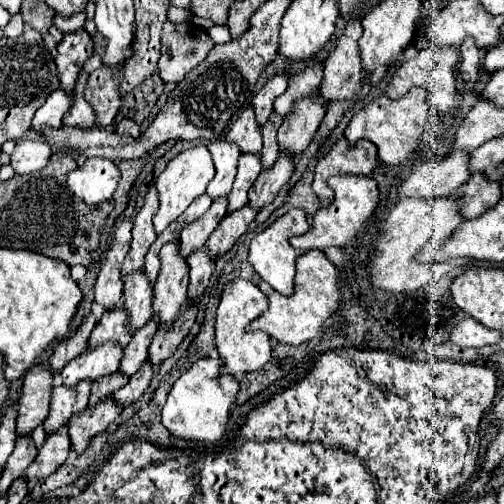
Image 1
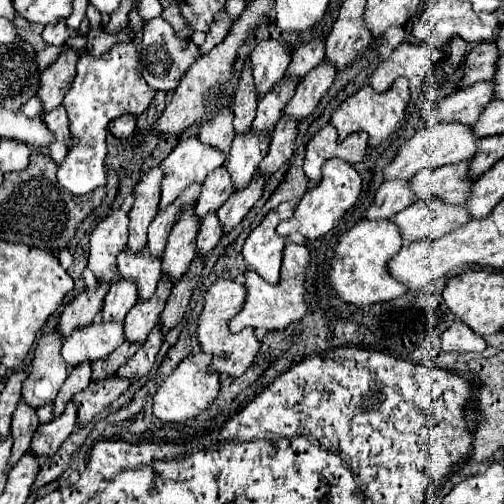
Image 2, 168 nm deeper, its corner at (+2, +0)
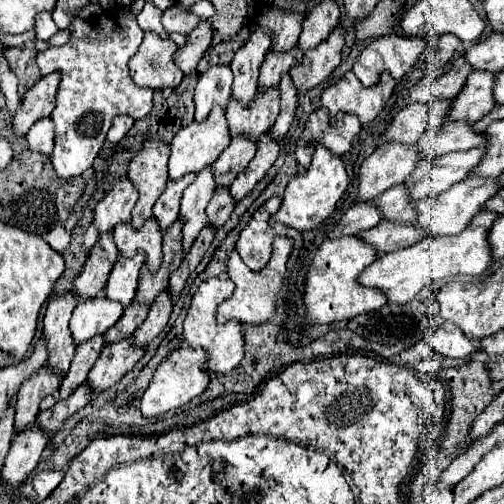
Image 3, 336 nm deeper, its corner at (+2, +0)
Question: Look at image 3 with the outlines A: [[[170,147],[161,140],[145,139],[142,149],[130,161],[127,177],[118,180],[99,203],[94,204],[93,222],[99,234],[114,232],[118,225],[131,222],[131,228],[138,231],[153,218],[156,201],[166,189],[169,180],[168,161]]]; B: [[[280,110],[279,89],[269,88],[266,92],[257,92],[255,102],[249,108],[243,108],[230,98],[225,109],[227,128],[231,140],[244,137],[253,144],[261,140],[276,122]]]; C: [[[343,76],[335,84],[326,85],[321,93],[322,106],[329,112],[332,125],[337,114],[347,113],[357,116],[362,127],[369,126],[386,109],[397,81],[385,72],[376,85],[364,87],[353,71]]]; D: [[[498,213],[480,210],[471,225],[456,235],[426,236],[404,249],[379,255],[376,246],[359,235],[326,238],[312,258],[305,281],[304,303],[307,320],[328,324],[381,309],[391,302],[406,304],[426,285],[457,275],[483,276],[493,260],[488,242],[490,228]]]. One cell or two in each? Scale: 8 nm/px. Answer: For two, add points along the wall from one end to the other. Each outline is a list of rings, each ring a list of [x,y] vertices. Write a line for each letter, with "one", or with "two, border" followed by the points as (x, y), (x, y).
A: two, border (126, 178), (133, 184), (137, 192), (135, 203), (130, 212), (131, 221)
B: one
C: one
D: two, border (379, 256), (357, 278), (360, 283), (366, 286), (379, 288), (386, 295), (388, 301)

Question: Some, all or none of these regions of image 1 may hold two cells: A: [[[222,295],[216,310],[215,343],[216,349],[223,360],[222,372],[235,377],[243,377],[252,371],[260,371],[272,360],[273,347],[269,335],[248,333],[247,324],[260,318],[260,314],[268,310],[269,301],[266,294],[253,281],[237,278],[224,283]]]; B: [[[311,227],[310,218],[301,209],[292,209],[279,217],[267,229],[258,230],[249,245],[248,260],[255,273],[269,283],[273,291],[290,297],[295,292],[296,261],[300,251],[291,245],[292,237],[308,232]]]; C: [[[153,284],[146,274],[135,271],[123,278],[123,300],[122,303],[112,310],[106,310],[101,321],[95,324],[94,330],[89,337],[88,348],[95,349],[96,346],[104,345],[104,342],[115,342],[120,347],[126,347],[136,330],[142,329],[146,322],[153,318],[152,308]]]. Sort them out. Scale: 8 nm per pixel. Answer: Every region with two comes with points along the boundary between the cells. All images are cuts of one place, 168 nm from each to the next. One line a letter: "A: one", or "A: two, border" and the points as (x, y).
A: one
B: one
C: two, border (120, 304), (127, 315), (124, 327), (131, 334)

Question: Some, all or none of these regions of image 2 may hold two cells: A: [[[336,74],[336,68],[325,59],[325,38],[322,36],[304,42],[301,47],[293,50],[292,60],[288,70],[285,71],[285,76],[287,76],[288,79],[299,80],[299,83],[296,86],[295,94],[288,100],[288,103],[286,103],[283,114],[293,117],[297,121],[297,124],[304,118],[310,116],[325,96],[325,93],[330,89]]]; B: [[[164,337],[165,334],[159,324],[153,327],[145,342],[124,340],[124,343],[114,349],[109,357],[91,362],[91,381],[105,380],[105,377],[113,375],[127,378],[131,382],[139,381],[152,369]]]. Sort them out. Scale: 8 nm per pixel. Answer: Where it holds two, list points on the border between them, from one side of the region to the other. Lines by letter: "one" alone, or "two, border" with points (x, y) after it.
A: two, border (324, 57), (320, 63), (311, 68), (299, 80)
B: two, border (143, 342), (137, 351), (116, 370), (117, 374)

